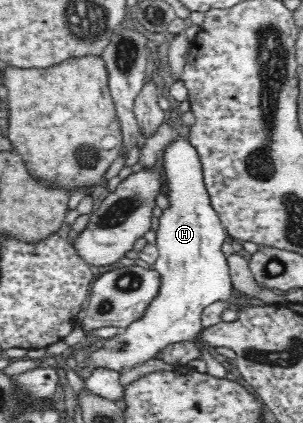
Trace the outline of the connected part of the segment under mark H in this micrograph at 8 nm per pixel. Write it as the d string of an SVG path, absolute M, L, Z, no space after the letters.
M179 134L176 140L166 145L160 165L165 188L163 193L169 201L169 207L162 209L162 215L158 217L158 258L151 265L161 276L159 293L145 309L143 319L137 319L124 330L118 328L115 336L108 338L102 348L90 354L85 372L89 373L95 368L109 368L121 375L155 358L167 345L189 340L199 346L201 358L206 361L207 374L225 378L228 371L211 356L208 345L199 340L199 333L202 331L204 309L215 301L231 299L232 279L227 257L222 251L227 232L219 214L211 205L209 192L203 182L201 158L185 136Z

